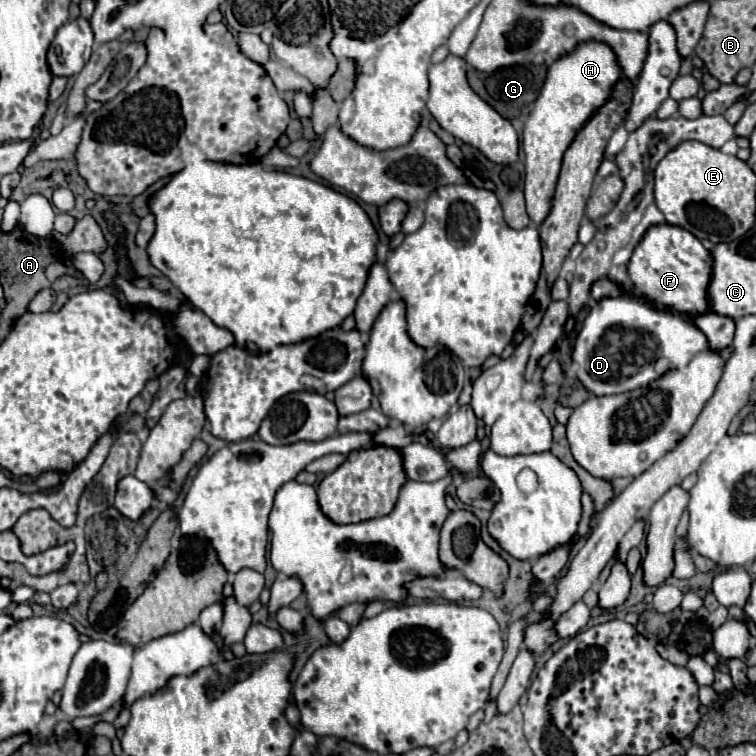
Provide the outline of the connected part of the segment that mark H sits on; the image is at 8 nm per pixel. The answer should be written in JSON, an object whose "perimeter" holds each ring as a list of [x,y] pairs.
{"perimeter":[[[598,41],[580,43],[570,55],[558,59],[546,75],[544,87],[526,117],[522,133],[522,150],[526,155],[526,211],[530,219],[540,225],[552,207],[552,197],[560,173],[562,155],[572,143],[576,131],[592,117],[592,113],[606,103],[614,83],[622,77],[612,49]]]}

